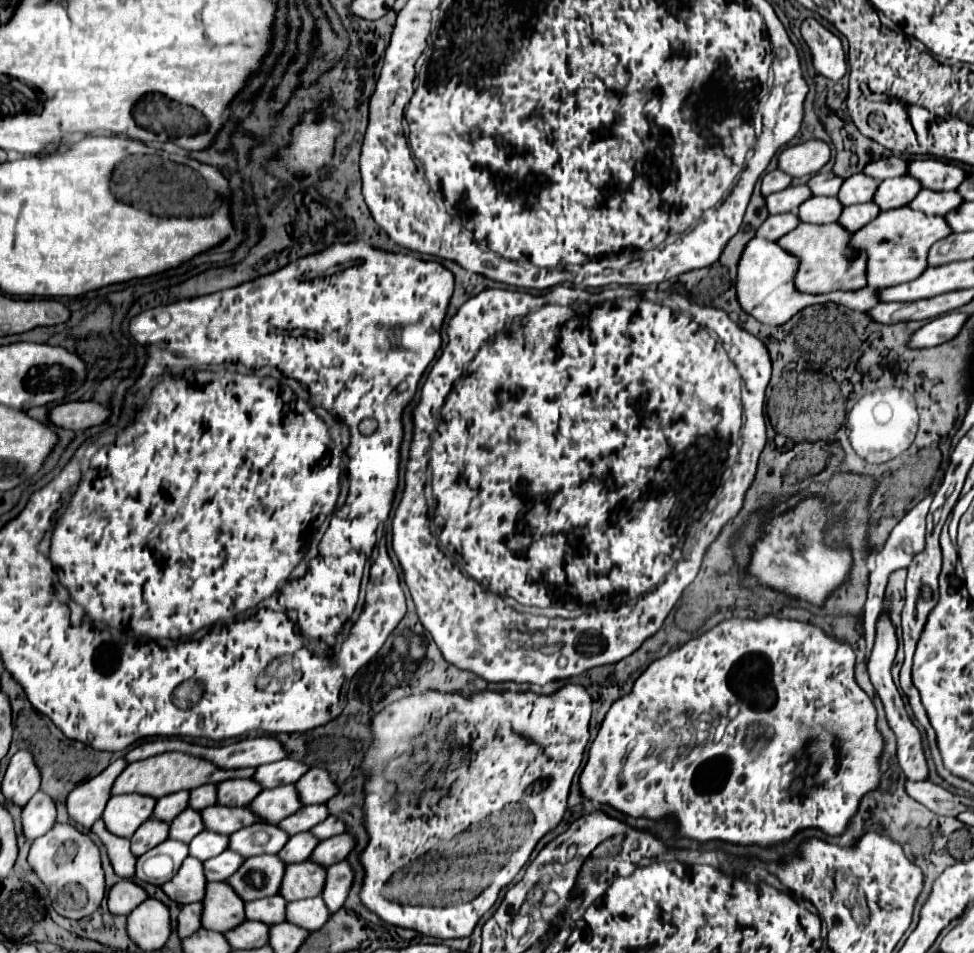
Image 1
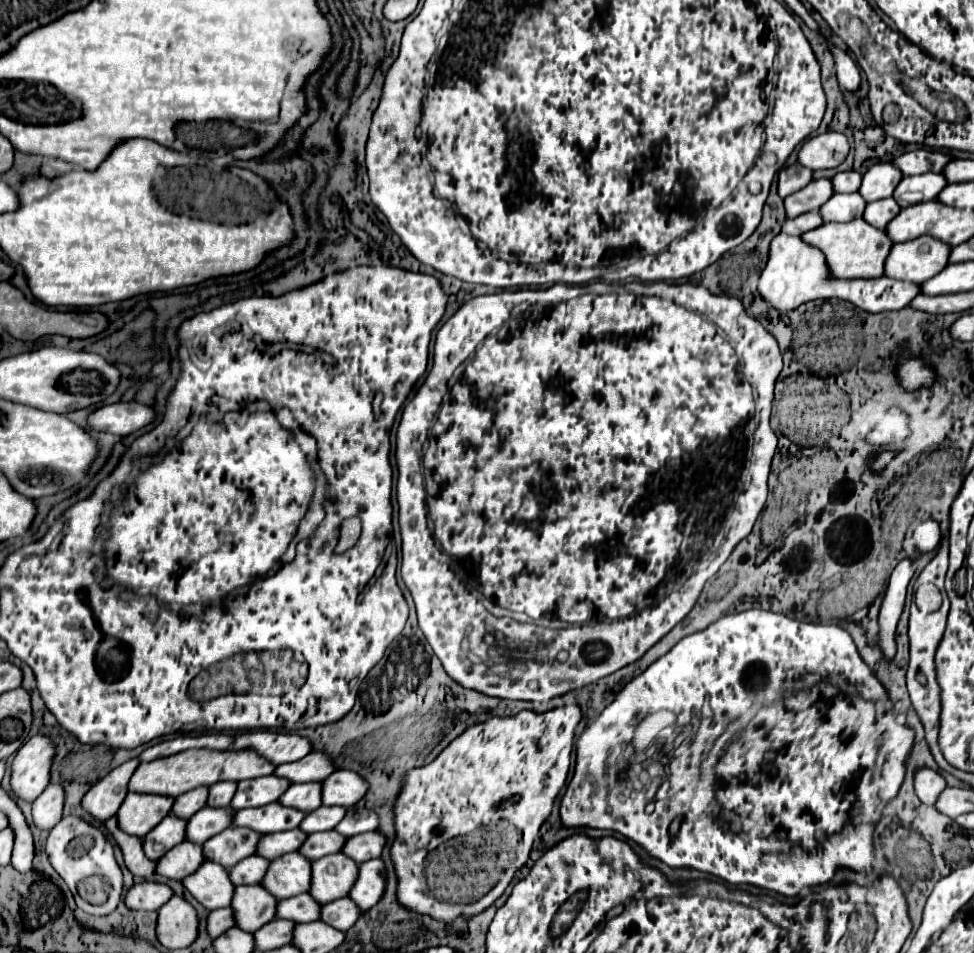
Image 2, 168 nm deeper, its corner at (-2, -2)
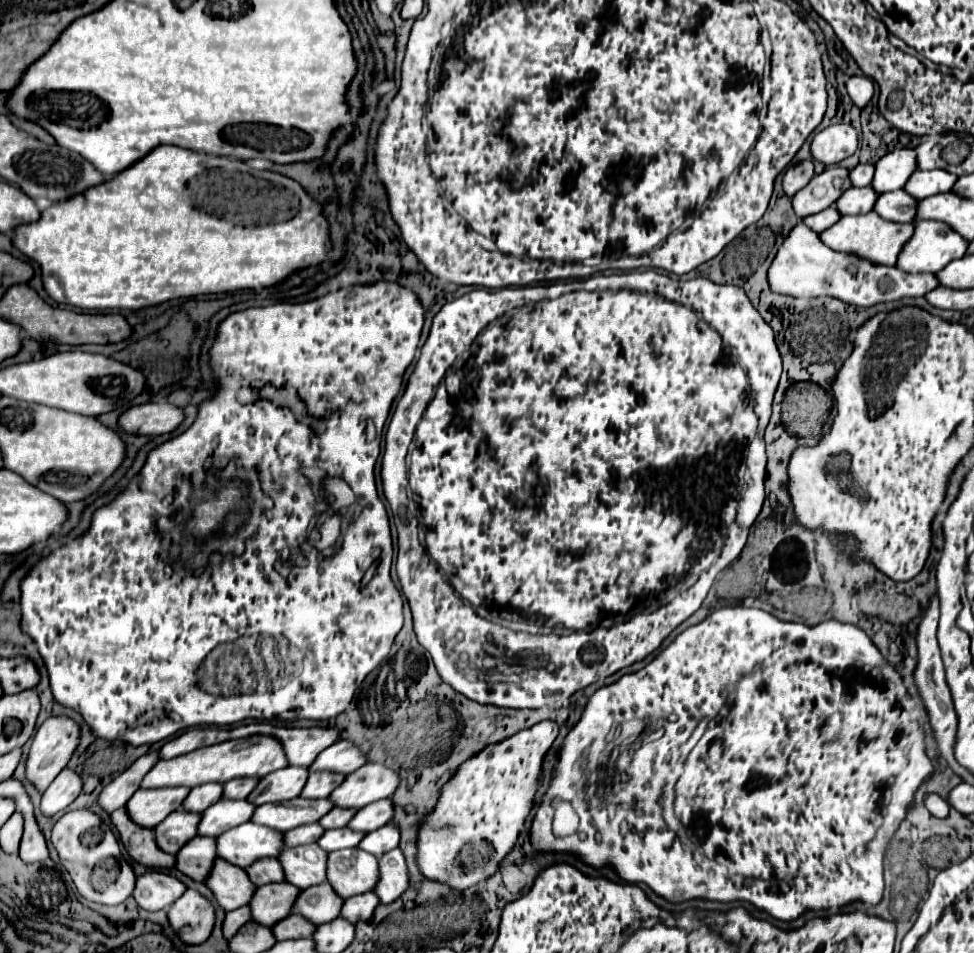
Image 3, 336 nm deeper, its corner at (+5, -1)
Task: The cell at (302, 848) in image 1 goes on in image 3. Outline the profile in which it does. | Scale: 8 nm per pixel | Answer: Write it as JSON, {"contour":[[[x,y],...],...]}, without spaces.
{"contour":[[[349,827],[343,829],[331,829],[325,831],[325,835],[317,841],[325,851],[337,851],[337,849],[347,849],[347,847],[357,847],[361,843],[365,833],[355,833]]]}

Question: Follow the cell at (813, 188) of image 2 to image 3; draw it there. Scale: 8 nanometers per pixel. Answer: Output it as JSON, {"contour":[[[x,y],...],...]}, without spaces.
{"contour":[[[829,167],[821,175],[815,175],[807,187],[793,195],[793,209],[799,219],[809,217],[831,207],[849,187],[853,187],[849,181],[849,169]]]}

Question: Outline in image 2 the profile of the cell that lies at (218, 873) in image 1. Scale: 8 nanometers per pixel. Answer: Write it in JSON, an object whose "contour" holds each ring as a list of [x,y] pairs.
{"contour":[[[252,856],[252,858],[244,858],[244,862],[238,862],[236,866],[232,866],[232,870],[228,870],[228,878],[232,878],[232,884],[258,884],[262,880],[262,876],[266,874],[268,868],[268,860],[262,856]]]}

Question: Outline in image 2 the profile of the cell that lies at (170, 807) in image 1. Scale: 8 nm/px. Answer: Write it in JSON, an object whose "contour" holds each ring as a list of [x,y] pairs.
{"contour":[[[196,788],[190,790],[188,794],[180,794],[180,798],[174,800],[172,814],[176,818],[188,820],[192,814],[196,814],[200,808],[206,806],[206,796],[208,796],[208,788]]]}

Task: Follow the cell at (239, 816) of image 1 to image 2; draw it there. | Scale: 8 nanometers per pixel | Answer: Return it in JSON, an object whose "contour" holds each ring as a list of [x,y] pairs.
{"contour":[[[274,802],[274,804],[260,806],[260,808],[244,808],[244,810],[234,812],[232,826],[250,828],[260,834],[272,834],[272,832],[298,828],[304,814],[306,812],[292,810],[292,808],[286,808],[286,806],[280,806],[278,802]]]}

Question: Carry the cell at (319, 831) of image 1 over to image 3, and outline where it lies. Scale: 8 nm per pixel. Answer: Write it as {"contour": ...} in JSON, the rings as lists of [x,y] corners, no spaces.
{"contour":[[[381,799],[381,801],[375,801],[375,803],[359,809],[359,813],[351,819],[349,827],[355,831],[371,833],[371,831],[383,827],[385,823],[389,823],[391,819],[393,819],[393,801]]]}

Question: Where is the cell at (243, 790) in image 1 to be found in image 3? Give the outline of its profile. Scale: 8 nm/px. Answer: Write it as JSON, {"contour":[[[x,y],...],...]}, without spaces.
{"contour":[[[285,767],[275,773],[269,773],[267,777],[263,777],[263,787],[249,795],[249,801],[255,805],[265,805],[295,799],[301,795],[307,777],[309,771],[305,767]]]}

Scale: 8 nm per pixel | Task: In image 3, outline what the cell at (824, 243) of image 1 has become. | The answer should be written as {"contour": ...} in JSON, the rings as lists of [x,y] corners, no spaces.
{"contour":[[[869,211],[865,215],[843,215],[833,227],[821,233],[821,241],[825,241],[825,245],[831,247],[833,251],[855,253],[877,265],[895,265],[905,241],[909,241],[909,237],[913,235],[913,229],[915,229],[913,223],[885,221],[875,211]]]}

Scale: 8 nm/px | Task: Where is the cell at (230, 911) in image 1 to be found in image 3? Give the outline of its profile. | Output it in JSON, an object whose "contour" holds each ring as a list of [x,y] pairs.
{"contour":[[[287,881],[257,887],[249,903],[253,911],[253,921],[271,927],[277,921],[285,919],[287,915],[291,915],[291,907],[293,907],[293,901],[297,899],[297,893],[301,893],[301,889],[297,889],[295,885],[289,885]]]}

